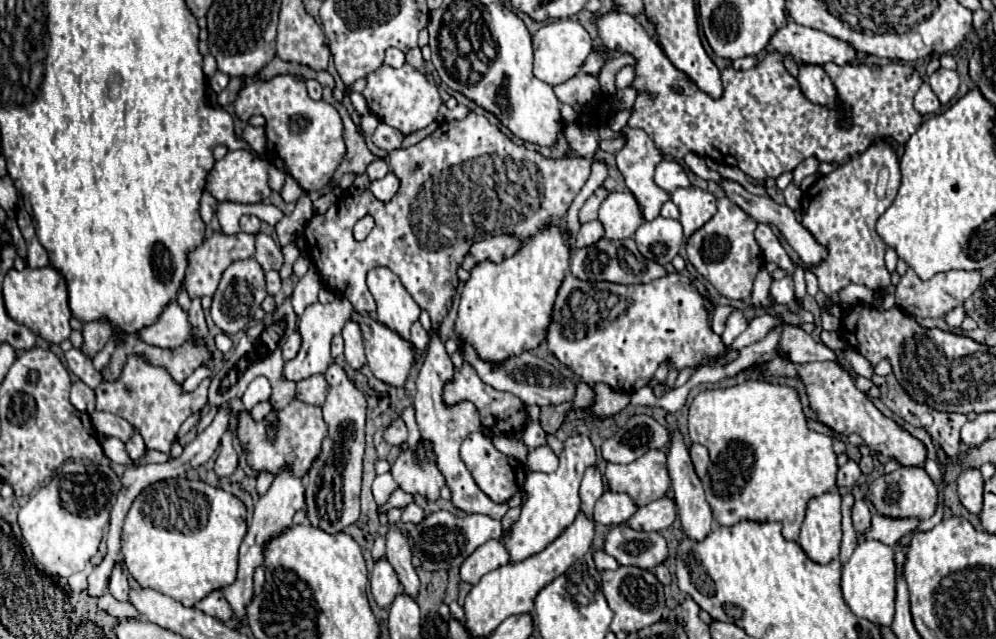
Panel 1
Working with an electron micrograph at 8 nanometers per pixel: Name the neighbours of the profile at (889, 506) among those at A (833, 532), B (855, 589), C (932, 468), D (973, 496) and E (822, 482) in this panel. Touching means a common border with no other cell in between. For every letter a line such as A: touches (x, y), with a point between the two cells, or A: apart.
A: apart
B: apart
C: touches (930, 477)
D: apart
E: apart

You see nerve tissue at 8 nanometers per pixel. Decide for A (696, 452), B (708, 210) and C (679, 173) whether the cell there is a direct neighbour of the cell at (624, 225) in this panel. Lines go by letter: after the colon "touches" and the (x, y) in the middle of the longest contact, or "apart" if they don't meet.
A: apart
B: apart
C: apart

